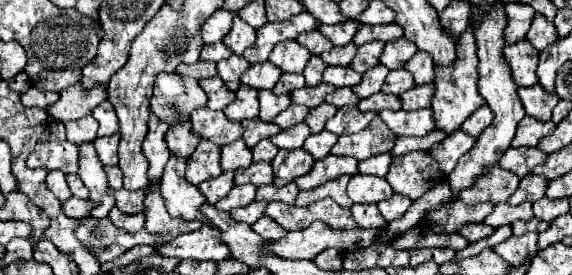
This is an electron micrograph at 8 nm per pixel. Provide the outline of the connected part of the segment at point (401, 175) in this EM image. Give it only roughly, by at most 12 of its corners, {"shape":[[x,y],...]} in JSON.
{"shape":[[426,151],[394,157],[386,181],[412,201],[444,177]]}

